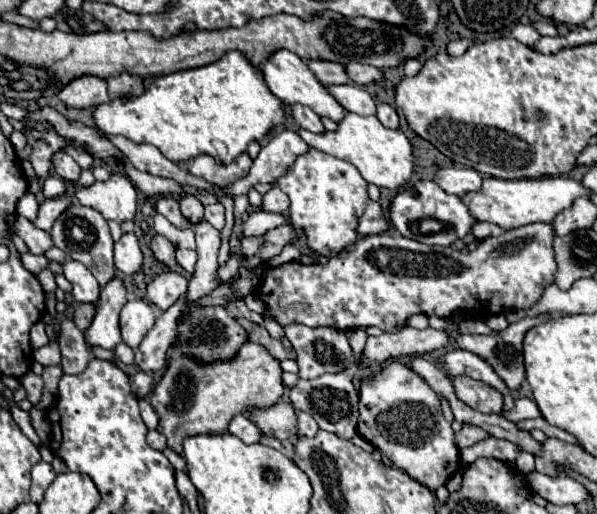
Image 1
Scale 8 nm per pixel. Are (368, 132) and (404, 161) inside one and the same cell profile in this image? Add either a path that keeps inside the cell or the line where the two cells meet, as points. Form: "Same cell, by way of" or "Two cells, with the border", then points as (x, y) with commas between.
Same cell, by way of (391, 151)

